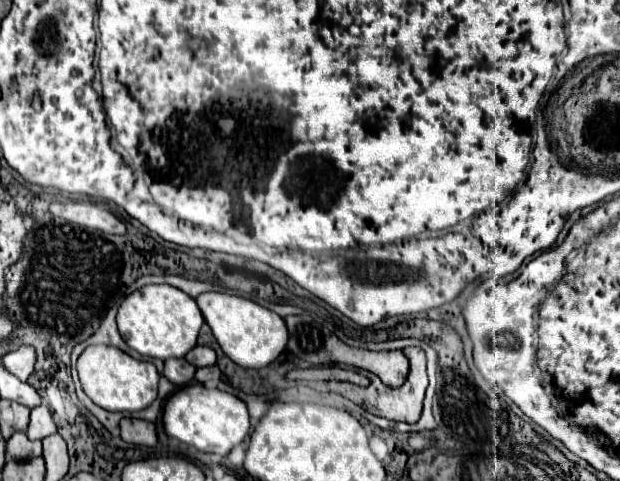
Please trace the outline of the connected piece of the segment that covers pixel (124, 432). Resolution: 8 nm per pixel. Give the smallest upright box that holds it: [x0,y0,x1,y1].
[119,418,157,446]

